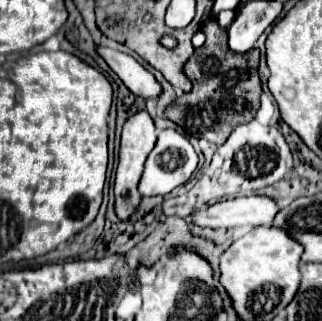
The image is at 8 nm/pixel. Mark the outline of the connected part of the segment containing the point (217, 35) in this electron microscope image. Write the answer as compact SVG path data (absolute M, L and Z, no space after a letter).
M206 21L202 25L206 33L206 43L194 51L190 61L184 65L184 73L192 81L192 91L178 97L180 109L168 107L168 119L182 127L188 135L198 139L208 139L222 145L228 135L240 123L248 123L260 107L260 77L258 77L258 49L248 53L234 53L226 45L226 31L218 27L216 21Z

